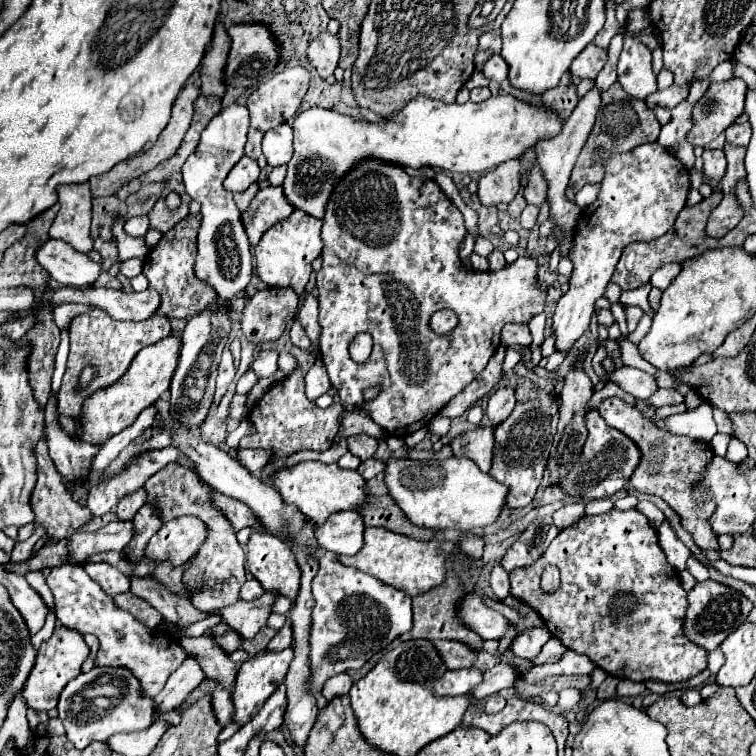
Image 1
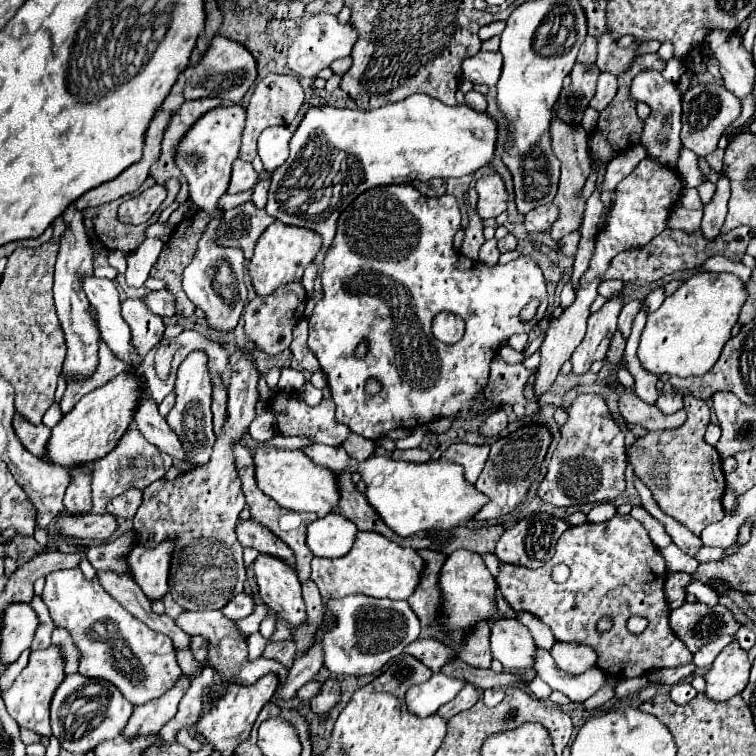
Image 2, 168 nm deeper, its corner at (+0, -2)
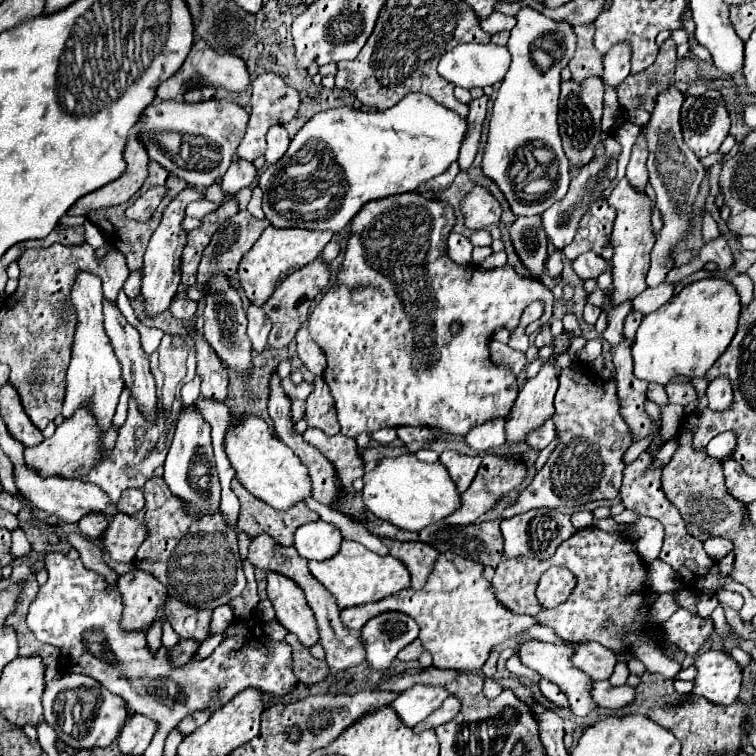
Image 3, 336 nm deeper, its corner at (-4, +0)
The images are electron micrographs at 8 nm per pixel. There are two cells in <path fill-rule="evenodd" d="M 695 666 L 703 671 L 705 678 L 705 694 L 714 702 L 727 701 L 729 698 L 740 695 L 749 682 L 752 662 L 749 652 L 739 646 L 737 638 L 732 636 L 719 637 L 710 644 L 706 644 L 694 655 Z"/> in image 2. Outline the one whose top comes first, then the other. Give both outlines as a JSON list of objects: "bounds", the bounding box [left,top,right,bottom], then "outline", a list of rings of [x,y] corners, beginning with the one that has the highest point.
[{"bounds":[693,636,734,671],"outline":[[[732,636],[719,637],[710,644],[706,644],[694,655],[693,662],[698,671],[706,671],[715,661],[715,658],[723,651],[726,646],[734,640]]]},{"bounds":[703,638,751,702],"outline":[[[734,638],[709,669],[703,671],[706,696],[714,702],[722,702],[740,695],[749,682],[751,668],[749,652],[741,648],[737,638]]]}]

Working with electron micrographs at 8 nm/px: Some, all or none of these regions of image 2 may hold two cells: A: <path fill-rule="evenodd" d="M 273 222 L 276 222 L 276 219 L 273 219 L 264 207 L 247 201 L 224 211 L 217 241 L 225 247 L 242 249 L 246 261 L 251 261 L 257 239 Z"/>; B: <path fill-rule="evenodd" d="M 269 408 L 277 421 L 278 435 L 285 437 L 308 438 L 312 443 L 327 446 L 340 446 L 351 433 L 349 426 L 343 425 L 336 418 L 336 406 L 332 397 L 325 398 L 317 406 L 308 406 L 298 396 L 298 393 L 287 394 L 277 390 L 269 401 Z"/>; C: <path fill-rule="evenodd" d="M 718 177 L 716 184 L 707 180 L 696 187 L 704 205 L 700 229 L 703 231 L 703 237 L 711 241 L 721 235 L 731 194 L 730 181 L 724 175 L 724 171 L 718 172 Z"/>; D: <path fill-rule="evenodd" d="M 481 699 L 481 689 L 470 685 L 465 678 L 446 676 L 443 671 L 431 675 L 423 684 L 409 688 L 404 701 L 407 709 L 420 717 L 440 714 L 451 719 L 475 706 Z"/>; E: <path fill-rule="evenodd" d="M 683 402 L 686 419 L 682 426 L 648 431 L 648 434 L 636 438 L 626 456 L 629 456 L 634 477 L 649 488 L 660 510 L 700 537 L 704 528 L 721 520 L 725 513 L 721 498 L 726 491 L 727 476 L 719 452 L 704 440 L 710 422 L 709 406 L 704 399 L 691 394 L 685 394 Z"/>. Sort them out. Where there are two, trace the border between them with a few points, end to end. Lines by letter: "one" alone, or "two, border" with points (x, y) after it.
A: one
B: one
C: two, border (714, 184), (716, 188), (710, 200), (704, 206)
D: two, border (467, 682), (451, 698), (436, 713)
E: one

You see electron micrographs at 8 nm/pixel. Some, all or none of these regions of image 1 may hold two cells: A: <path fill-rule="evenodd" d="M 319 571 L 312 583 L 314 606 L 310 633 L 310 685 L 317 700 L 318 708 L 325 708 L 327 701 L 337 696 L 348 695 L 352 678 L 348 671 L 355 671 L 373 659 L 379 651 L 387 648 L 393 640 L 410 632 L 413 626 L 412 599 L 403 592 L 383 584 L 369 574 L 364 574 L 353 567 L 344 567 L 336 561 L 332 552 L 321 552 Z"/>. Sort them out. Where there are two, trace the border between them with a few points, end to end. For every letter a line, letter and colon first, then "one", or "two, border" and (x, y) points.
A: two, border (347, 673), (337, 673), (322, 685), (319, 693), (326, 701)

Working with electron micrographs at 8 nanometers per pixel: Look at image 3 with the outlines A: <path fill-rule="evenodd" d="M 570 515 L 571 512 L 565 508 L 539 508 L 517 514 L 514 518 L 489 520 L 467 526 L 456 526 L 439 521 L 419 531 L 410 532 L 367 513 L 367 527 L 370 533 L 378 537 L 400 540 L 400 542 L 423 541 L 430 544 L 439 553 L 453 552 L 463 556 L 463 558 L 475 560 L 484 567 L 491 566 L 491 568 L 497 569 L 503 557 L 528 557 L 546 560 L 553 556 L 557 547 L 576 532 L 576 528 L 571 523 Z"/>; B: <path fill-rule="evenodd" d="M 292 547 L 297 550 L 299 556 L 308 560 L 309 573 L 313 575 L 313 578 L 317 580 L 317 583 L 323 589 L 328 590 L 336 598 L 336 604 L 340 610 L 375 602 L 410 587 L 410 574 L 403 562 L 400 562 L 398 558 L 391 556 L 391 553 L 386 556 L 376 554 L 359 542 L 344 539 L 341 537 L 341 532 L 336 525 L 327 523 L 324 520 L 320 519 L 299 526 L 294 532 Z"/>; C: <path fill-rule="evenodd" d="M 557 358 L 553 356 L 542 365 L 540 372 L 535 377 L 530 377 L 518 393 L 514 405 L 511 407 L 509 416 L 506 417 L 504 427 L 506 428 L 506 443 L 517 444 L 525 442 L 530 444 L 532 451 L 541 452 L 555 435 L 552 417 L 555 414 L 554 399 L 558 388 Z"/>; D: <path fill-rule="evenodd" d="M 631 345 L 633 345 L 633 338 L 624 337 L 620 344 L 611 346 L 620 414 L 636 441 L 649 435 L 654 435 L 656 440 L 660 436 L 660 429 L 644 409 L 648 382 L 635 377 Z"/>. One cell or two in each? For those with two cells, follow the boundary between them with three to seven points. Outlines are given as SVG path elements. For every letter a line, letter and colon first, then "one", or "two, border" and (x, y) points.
A: two, border (501, 519), (499, 528), (503, 538), (504, 556)
B: two, border (344, 539), (332, 556), (320, 561), (315, 559), (308, 561)
C: two, border (551, 419), (548, 419), (535, 429), (526, 438), (527, 440)
D: one

